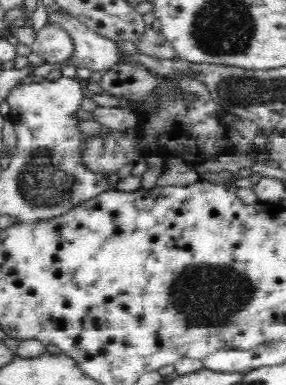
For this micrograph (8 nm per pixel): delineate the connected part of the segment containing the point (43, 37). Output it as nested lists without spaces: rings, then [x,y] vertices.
[[[48,22],[38,30],[34,43],[29,46],[48,64],[68,66],[76,56],[76,44],[61,22]]]

